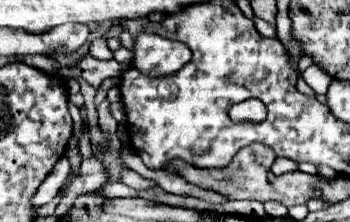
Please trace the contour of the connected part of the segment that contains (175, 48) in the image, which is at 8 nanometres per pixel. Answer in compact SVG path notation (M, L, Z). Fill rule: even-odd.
M141 33L133 47L133 67L151 79L173 75L189 61L191 51L185 43L161 35Z

